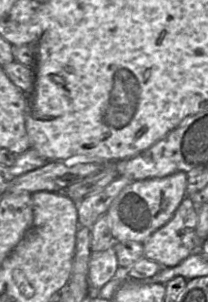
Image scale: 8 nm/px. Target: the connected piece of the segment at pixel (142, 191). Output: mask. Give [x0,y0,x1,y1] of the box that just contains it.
[105,172,187,243]

